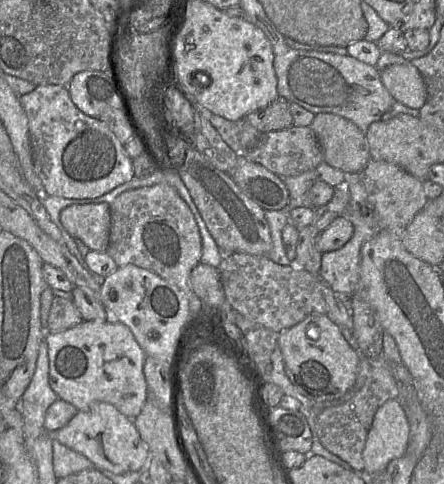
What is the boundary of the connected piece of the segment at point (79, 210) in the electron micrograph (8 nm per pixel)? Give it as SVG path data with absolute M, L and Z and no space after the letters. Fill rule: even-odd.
M90 203L70 205L61 211L60 222L74 239L81 240L90 250L107 252L111 222L110 204Z

